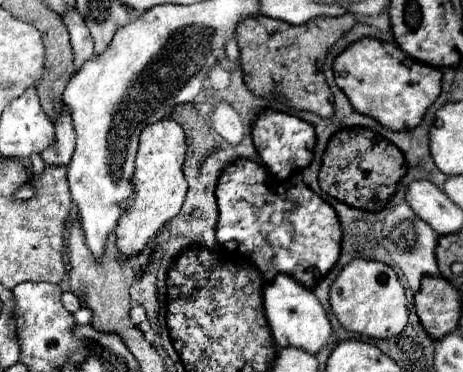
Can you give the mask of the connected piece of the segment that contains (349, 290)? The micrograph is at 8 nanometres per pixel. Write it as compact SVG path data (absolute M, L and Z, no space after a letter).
M353 260L349 262L335 284L331 286L331 310L337 316L339 324L353 334L367 338L393 338L407 326L407 302L403 286L399 284L395 272L381 262L371 260Z

